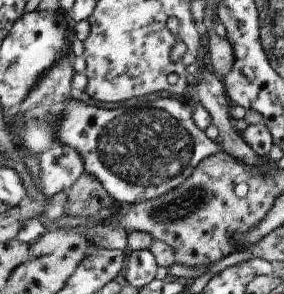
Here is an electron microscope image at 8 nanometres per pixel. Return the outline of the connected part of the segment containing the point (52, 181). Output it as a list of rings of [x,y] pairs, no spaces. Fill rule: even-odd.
[[[56,144],[40,155],[41,193],[46,198],[60,191],[72,190],[76,180],[85,172],[84,158],[73,147]]]

